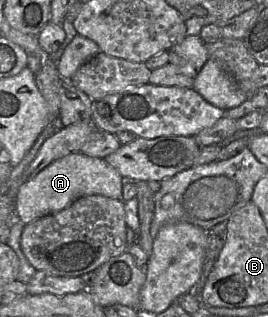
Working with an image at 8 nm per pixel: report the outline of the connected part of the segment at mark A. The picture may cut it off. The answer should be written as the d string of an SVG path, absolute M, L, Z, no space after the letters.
M71 153L46 166L23 183L16 196L16 213L26 225L42 216L61 211L83 196L102 195L122 200L123 178L104 158Z

